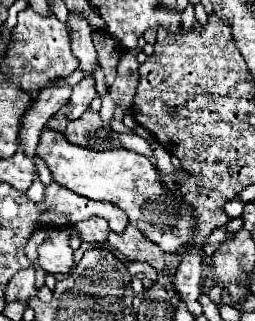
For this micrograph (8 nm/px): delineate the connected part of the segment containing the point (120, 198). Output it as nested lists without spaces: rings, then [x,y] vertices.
[[[48,127],[42,129],[36,157],[40,157],[48,165],[58,185],[94,201],[108,201],[126,211],[130,217],[130,225],[138,227],[146,239],[160,245],[166,253],[174,253],[190,241],[190,235],[194,231],[194,215],[190,207],[186,207],[186,201],[178,191],[172,193],[164,187],[156,167],[148,157],[128,149],[112,149],[102,153],[84,149],[72,145],[62,133]]]

